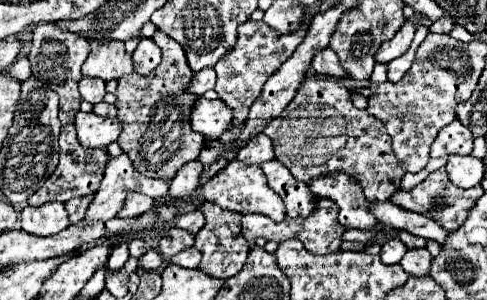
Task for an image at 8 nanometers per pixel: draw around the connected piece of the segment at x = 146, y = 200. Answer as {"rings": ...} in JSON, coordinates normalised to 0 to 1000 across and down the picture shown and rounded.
{"rings":[[[265,643],[261,670],[257,670],[257,683],[253,683],[253,697],[248,697],[248,710],[240,723],[253,723],[253,730],[261,730],[261,723],[285,723],[298,703],[314,697],[314,683],[318,683],[318,670],[310,657],[302,657],[302,650]]]}

